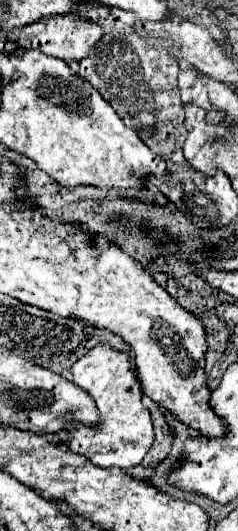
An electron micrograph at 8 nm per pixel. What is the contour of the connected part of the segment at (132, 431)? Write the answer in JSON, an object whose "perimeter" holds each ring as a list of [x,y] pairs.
{"perimeter":[[[96,345],[84,357],[80,357],[70,371],[72,381],[94,397],[100,411],[100,425],[88,429],[84,425],[68,421],[70,439],[64,441],[66,447],[74,453],[86,455],[94,465],[104,469],[128,469],[138,465],[154,443],[154,429],[150,411],[142,405],[142,387],[136,377],[136,371],[132,371],[128,353],[116,351],[110,345]]]}

